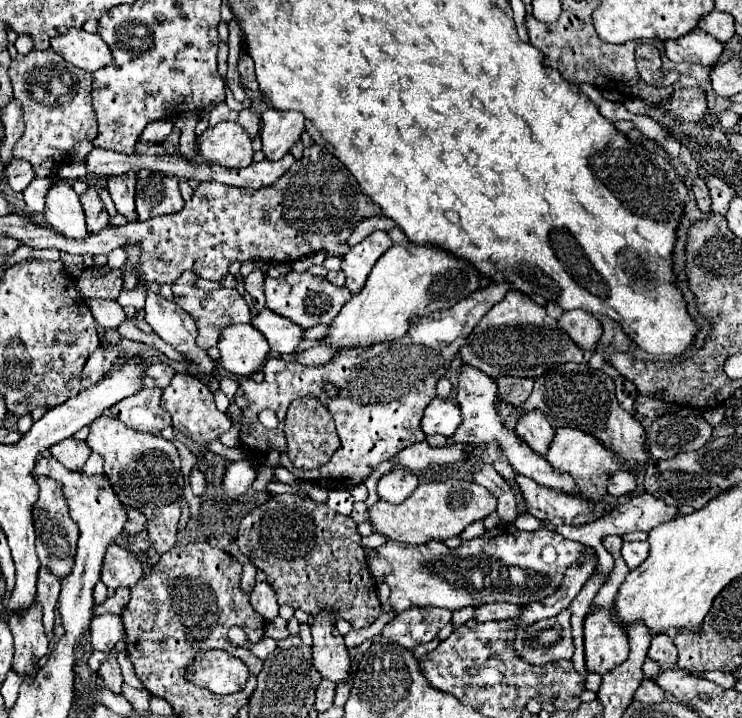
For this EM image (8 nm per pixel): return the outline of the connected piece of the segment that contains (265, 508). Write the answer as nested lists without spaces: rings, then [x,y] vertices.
[[[278,494],[262,506],[248,512],[238,528],[238,548],[250,562],[266,572],[268,582],[278,594],[280,604],[288,604],[294,610],[300,608],[314,616],[324,608],[336,610],[354,630],[372,624],[380,616],[380,602],[376,596],[376,582],[372,580],[366,564],[366,550],[360,546],[360,534],[350,516],[342,516],[330,510],[326,504],[314,502],[308,496]]]

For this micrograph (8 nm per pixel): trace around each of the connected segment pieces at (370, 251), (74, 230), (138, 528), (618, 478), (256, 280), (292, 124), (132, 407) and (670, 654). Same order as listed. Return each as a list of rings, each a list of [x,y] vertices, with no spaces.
[[[374,232],[364,242],[350,248],[350,252],[342,258],[342,272],[346,274],[346,286],[352,294],[358,294],[364,288],[372,266],[390,246],[392,240],[386,232]]]
[[[56,182],[48,190],[44,218],[52,228],[56,228],[56,232],[64,236],[70,236],[70,238],[88,236],[78,194],[72,190],[72,186],[64,182]]]
[[[126,508],[126,514],[128,514],[128,522],[126,522],[124,534],[126,534],[126,540],[130,540],[132,536],[146,530],[146,516],[140,510],[132,510],[132,508]]]
[[[622,470],[622,472],[616,472],[612,474],[610,482],[608,482],[608,494],[610,496],[624,496],[628,492],[634,492],[636,490],[636,474],[630,472],[630,470]]]
[[[254,270],[250,276],[244,278],[244,286],[246,292],[250,292],[250,296],[254,298],[254,306],[258,308],[258,312],[264,308],[264,272],[262,270]]]
[[[266,110],[262,114],[262,152],[268,160],[280,160],[304,132],[304,114],[294,110]]]
[[[142,388],[134,396],[128,396],[110,408],[112,416],[122,420],[128,428],[160,434],[172,424],[172,418],[160,404],[160,388]]]
[[[668,634],[652,636],[650,650],[648,650],[648,658],[656,660],[660,664],[676,664],[678,652],[676,652],[676,646],[674,646],[672,638]]]

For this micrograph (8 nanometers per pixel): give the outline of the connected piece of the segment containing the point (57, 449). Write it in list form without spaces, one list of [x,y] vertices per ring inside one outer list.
[[[66,438],[64,442],[58,442],[50,448],[50,454],[68,470],[78,472],[84,468],[86,460],[90,458],[92,450],[88,448],[88,444],[84,440],[76,440],[76,438]]]

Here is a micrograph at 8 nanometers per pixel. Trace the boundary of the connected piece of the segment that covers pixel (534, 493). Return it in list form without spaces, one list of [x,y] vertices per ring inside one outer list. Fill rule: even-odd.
[[[516,474],[516,482],[522,490],[526,510],[538,520],[548,522],[552,526],[562,526],[562,524],[580,526],[612,510],[610,504],[606,502],[596,502],[594,506],[588,506],[588,502],[580,500],[578,496],[568,496],[564,492],[540,486],[534,480],[520,474]]]

